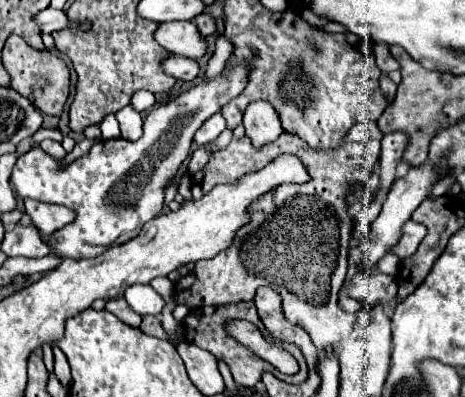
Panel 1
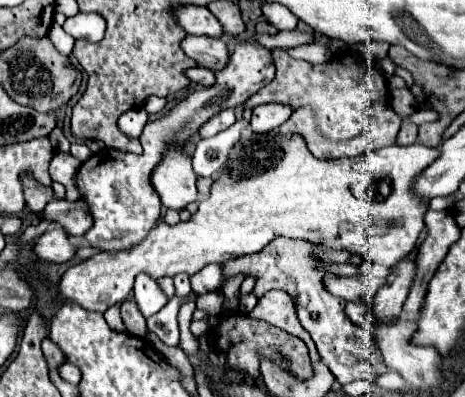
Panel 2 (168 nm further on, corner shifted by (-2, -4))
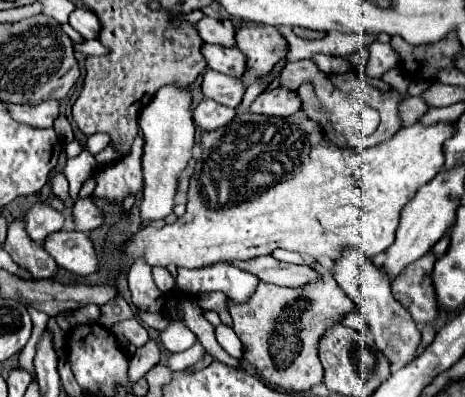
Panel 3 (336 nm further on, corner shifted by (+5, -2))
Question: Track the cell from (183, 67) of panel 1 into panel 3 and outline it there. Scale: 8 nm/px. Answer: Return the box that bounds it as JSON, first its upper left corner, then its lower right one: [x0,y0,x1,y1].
[202,69,246,107]

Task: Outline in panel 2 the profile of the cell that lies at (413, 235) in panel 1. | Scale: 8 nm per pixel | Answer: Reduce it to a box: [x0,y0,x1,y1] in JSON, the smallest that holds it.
[59,131,439,313]

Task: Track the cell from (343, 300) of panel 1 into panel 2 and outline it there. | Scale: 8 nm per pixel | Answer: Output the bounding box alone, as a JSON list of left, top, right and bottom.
[345,302,367,326]

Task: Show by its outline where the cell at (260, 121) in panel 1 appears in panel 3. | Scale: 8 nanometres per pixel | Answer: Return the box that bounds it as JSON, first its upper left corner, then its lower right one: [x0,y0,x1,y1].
[250,87,300,117]

